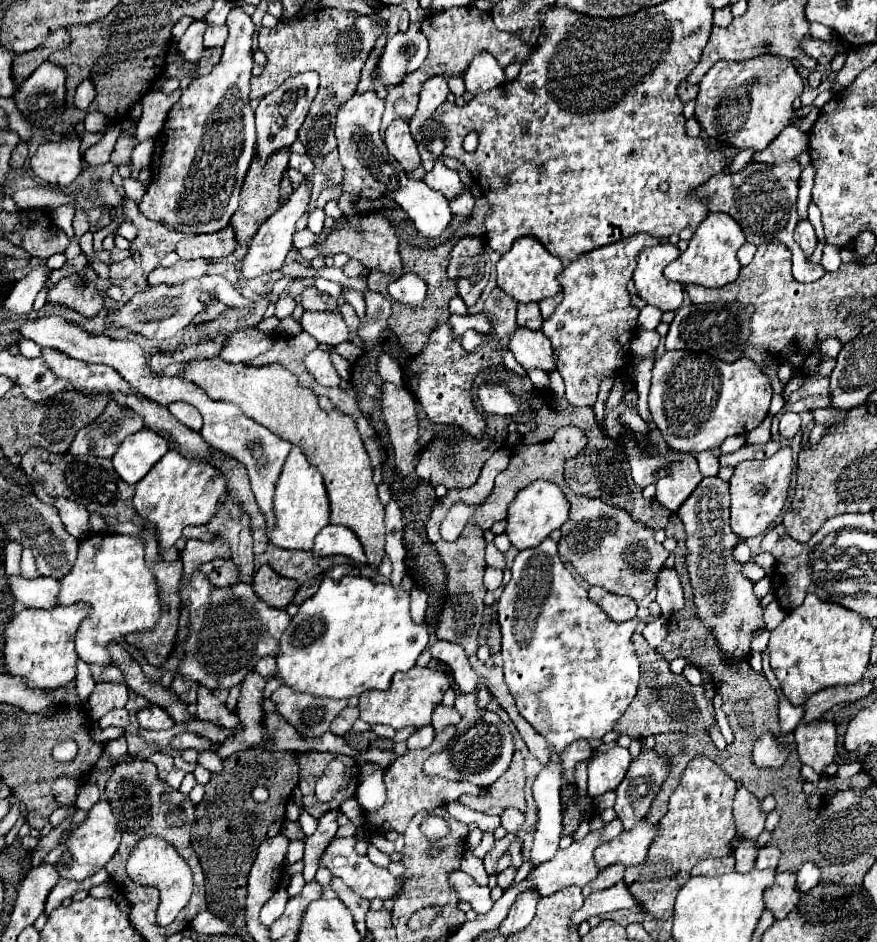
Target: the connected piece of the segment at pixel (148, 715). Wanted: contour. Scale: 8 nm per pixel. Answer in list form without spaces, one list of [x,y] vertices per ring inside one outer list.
[[[149,704],[147,708],[141,708],[137,712],[137,720],[145,730],[169,730],[175,724],[175,720],[171,720],[171,716],[157,704]]]

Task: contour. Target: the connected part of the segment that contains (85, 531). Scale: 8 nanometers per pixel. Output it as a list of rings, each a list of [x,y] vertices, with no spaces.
[[[31,482],[31,484],[35,486],[35,492],[37,492],[37,496],[39,496],[43,502],[49,502],[49,504],[57,506],[65,530],[67,530],[71,536],[75,536],[75,538],[87,538],[87,536],[91,536],[89,512],[87,512],[87,508],[83,508],[81,504],[77,504],[77,502],[67,498],[51,498],[51,496],[45,494],[45,490],[41,488],[41,484],[37,484],[37,482]]]

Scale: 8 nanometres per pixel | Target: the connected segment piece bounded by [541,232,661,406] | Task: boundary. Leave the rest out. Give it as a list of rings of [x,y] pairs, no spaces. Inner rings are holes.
[[[639,232],[633,236],[627,236],[619,242],[607,244],[603,248],[597,248],[577,260],[573,260],[561,274],[559,274],[559,282],[563,286],[563,304],[557,306],[557,310],[553,312],[553,316],[549,316],[543,322],[541,332],[549,338],[553,344],[553,352],[557,356],[557,370],[561,372],[565,386],[567,386],[567,402],[573,406],[591,406],[597,400],[599,394],[599,382],[603,378],[613,376],[615,372],[621,372],[623,368],[631,366],[631,338],[635,336],[635,328],[637,328],[637,316],[639,310],[631,304],[631,296],[627,292],[627,282],[633,276],[635,270],[635,258],[639,254],[639,250],[647,248],[647,246],[657,246],[661,244],[659,238]]]

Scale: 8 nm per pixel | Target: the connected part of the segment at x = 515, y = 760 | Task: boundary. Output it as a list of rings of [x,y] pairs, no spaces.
[[[519,750],[513,754],[509,770],[489,786],[489,796],[471,796],[465,794],[459,798],[461,804],[483,812],[483,814],[501,814],[507,808],[517,808],[521,812],[527,810],[525,800],[525,770],[523,770],[523,756]]]

